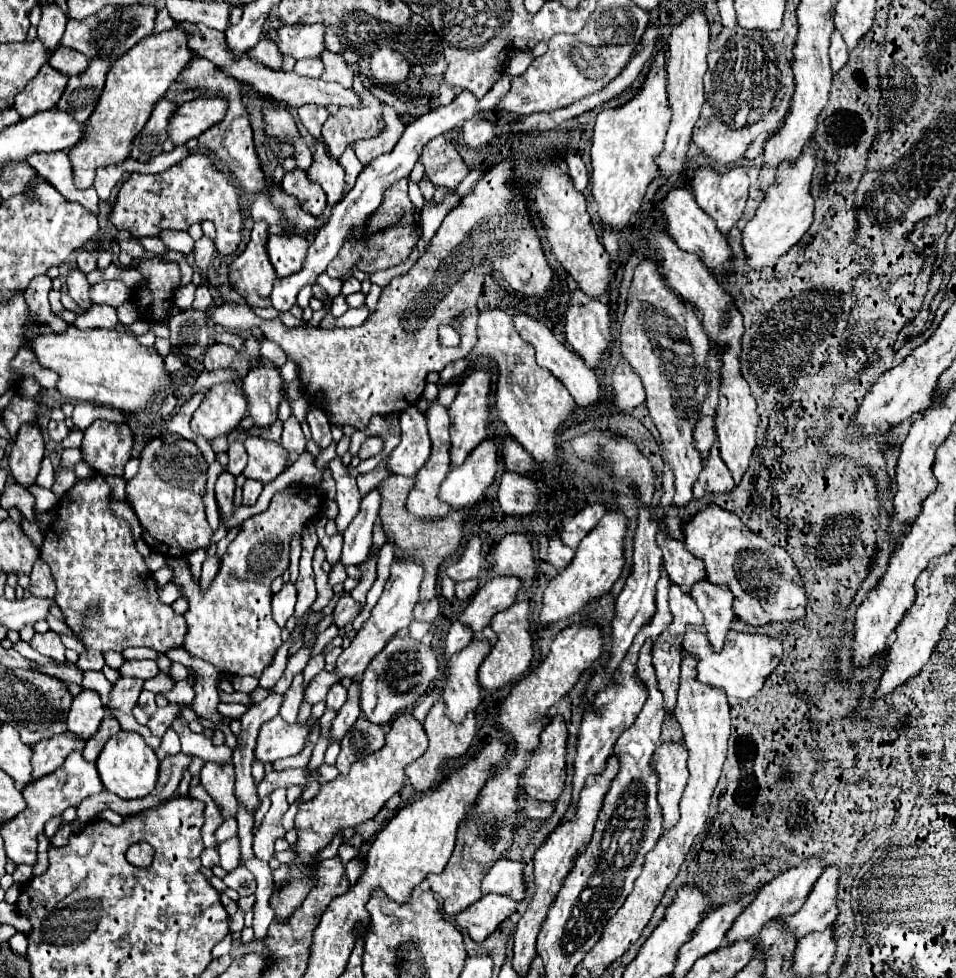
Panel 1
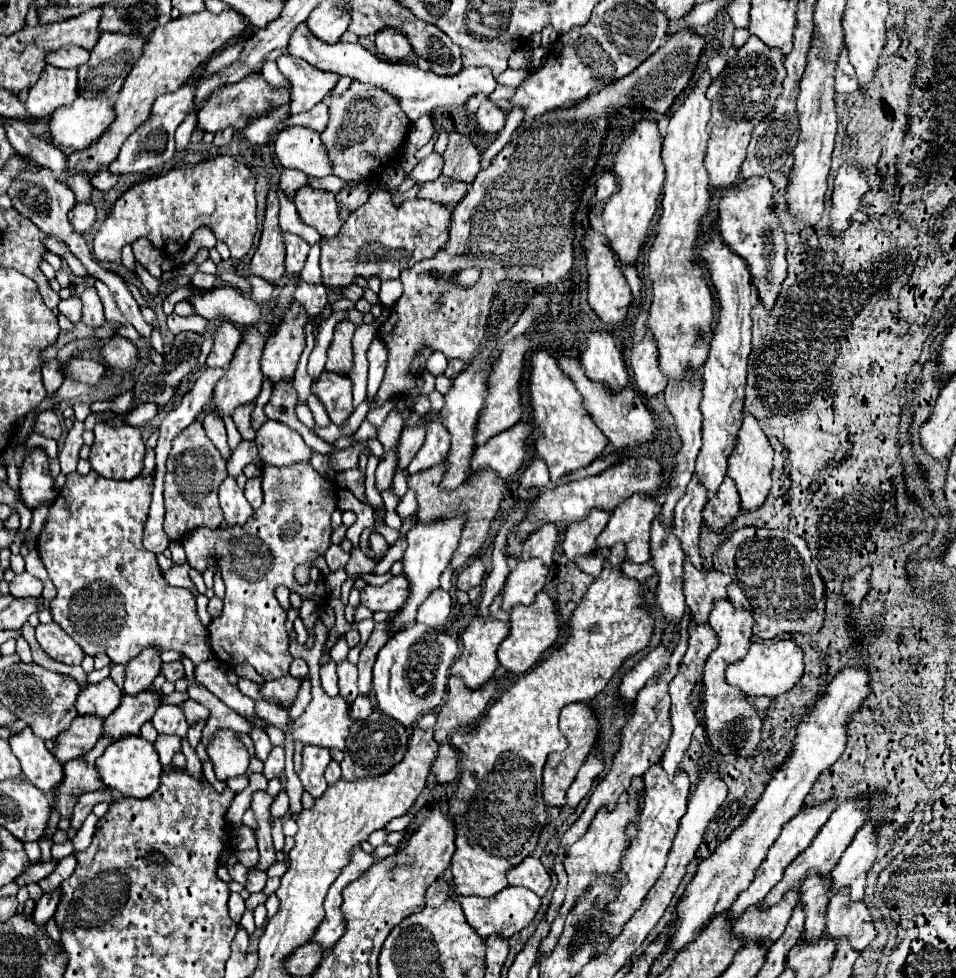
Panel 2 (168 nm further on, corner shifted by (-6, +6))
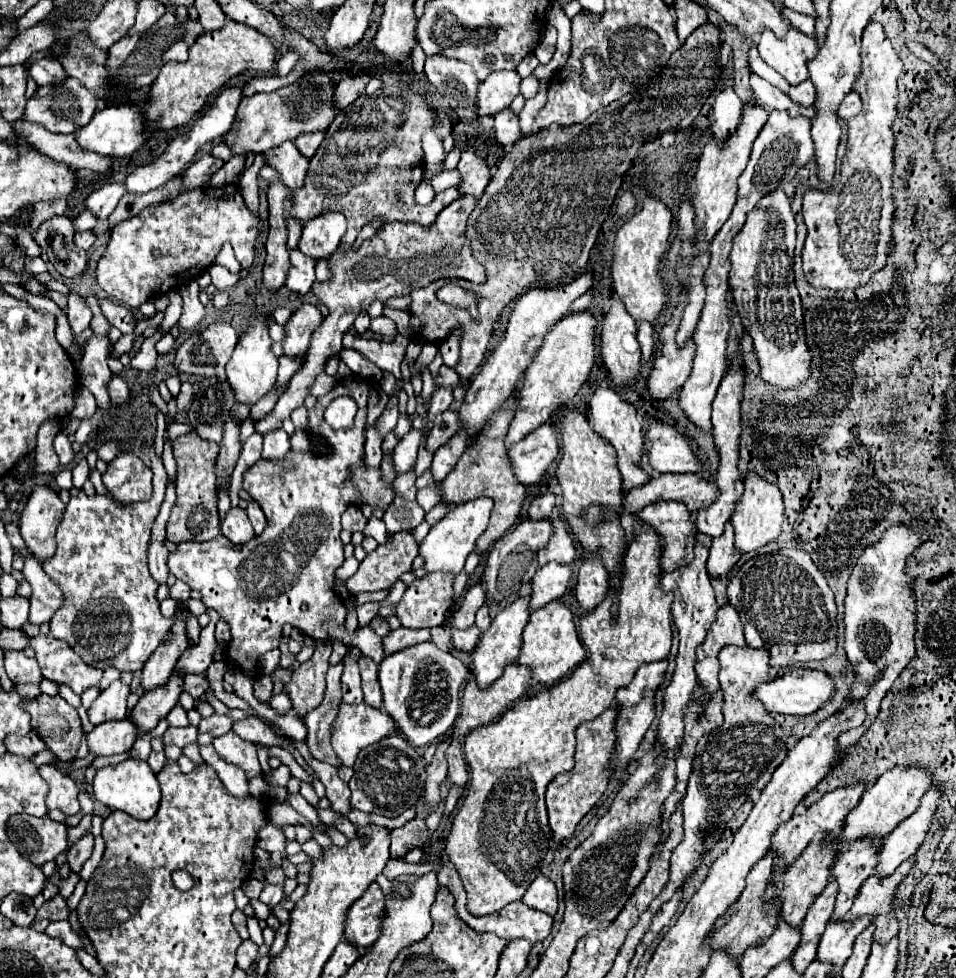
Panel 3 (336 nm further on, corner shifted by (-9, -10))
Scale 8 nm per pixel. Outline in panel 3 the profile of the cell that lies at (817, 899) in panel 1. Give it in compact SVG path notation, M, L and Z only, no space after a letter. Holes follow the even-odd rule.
M930 788L922 798L920 806L914 814L910 814L902 824L890 832L890 836L884 836L882 846L878 850L878 864L874 868L874 874L880 874L882 878L890 876L904 860L908 860L920 842L924 840L924 834L928 830L930 818L938 806L940 800L940 790Z

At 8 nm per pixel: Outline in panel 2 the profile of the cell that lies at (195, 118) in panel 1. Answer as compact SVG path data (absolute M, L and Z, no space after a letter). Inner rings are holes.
M251 74L237 84L219 88L215 92L215 96L211 96L201 106L201 110L197 114L197 126L203 132L219 132L225 128L243 130L245 126L251 124L251 120L257 120L259 116L265 116L267 112L273 112L275 108L279 108L279 104L289 104L289 102L291 102L291 86L271 88L271 84L267 84L261 74Z

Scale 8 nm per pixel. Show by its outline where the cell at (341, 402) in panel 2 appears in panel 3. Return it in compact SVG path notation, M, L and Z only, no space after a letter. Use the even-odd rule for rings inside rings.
M348 376L338 380L338 384L324 396L318 398L316 408L308 412L310 416L310 432L312 436L320 436L328 450L322 452L290 452L282 464L270 464L266 460L258 460L254 468L248 468L244 474L244 490L262 506L266 514L266 528L260 536L252 538L246 544L232 544L224 536L216 536L214 540L206 542L186 541L178 546L176 552L168 556L168 568L170 574L174 574L178 580L186 582L192 590L198 590L202 595L201 601L205 606L214 608L230 626L232 638L226 644L226 664L234 670L242 670L252 678L260 676L258 660L268 650L278 648L278 640L282 634L284 624L292 624L300 630L304 630L306 636L314 640L342 640L348 646L358 646L362 654L370 656L376 664L382 662L382 638L374 634L374 630L358 628L354 634L348 634L344 628L346 608L342 600L334 594L332 582L334 582L334 570L344 562L342 542L340 542L340 516L346 510L348 504L370 504L386 508L394 492L380 480L378 468L364 468L362 456L364 456L364 422L366 422L366 400L368 400L368 382L358 376ZM338 396L350 396L358 404L358 412L354 418L354 426L346 430L334 430L324 420L326 406L338 398ZM328 452L328 454L326 454ZM302 604L308 608L302 610Z

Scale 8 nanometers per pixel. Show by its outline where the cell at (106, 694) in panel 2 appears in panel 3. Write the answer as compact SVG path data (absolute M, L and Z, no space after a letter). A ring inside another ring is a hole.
M116 680L106 690L102 690L100 696L94 700L94 704L88 710L88 720L92 724L102 724L108 720L128 718L128 706L126 706L128 694L130 694L130 686Z

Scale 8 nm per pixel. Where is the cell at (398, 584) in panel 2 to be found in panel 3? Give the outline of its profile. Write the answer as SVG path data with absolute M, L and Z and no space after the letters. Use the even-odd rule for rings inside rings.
M424 576L414 580L412 586L406 588L402 600L396 604L396 616L404 628L432 628L444 622L446 612L452 608L452 582L454 576Z

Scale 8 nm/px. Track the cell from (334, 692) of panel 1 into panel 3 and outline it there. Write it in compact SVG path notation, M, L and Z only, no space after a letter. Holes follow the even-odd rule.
M352 648L344 660L344 674L342 674L342 702L344 704L360 704L362 702L362 688L360 688L360 672L356 666L356 658L360 656L358 648Z

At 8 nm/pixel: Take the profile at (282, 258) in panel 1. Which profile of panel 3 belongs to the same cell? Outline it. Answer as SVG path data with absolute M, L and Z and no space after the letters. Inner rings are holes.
M298 248L290 250L290 272L286 278L286 286L292 292L308 294L314 282L314 264L316 260L302 254Z

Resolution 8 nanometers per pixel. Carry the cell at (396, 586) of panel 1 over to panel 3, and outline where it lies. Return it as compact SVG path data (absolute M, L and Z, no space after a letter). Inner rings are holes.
M474 498L470 502L464 502L460 506L454 506L442 520L438 520L428 536L420 542L418 554L424 558L424 570L428 574L432 572L444 572L444 574L458 574L464 568L466 556L474 550L474 544L478 536L486 530L488 518L490 518L490 508L494 502L490 498Z

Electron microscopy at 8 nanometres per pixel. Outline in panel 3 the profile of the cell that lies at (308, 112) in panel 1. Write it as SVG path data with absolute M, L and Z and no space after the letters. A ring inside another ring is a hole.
M316 130L316 132L302 132L302 134L294 140L294 144L296 144L296 148L298 148L304 156L312 158L322 140L324 140L324 132L322 132L322 130Z

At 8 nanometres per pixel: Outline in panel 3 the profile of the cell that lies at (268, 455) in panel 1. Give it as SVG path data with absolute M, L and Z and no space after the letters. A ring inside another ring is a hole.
M274 430L264 434L264 460L284 460L290 452L290 436L284 430Z

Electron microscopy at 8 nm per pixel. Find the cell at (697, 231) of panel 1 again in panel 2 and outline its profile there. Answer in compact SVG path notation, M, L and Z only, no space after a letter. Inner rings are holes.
M713 232L709 234L709 240L701 246L701 258L709 266L721 310L719 310L719 320L713 328L709 358L703 366L703 376L705 376L705 388L701 400L703 446L697 456L695 474L699 476L699 484L703 484L703 488L709 494L715 494L727 474L727 458L735 448L739 422L743 418L745 376L747 376L747 360L751 352L751 316L749 316L751 276L747 264Z

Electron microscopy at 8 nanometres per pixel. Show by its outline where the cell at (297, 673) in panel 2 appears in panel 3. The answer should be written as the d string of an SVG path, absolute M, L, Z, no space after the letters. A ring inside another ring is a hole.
M282 690L280 694L276 694L272 700L270 700L270 706L276 710L276 712L286 712L290 706L292 706L292 702L290 702L290 696L288 696L288 692L286 690Z

